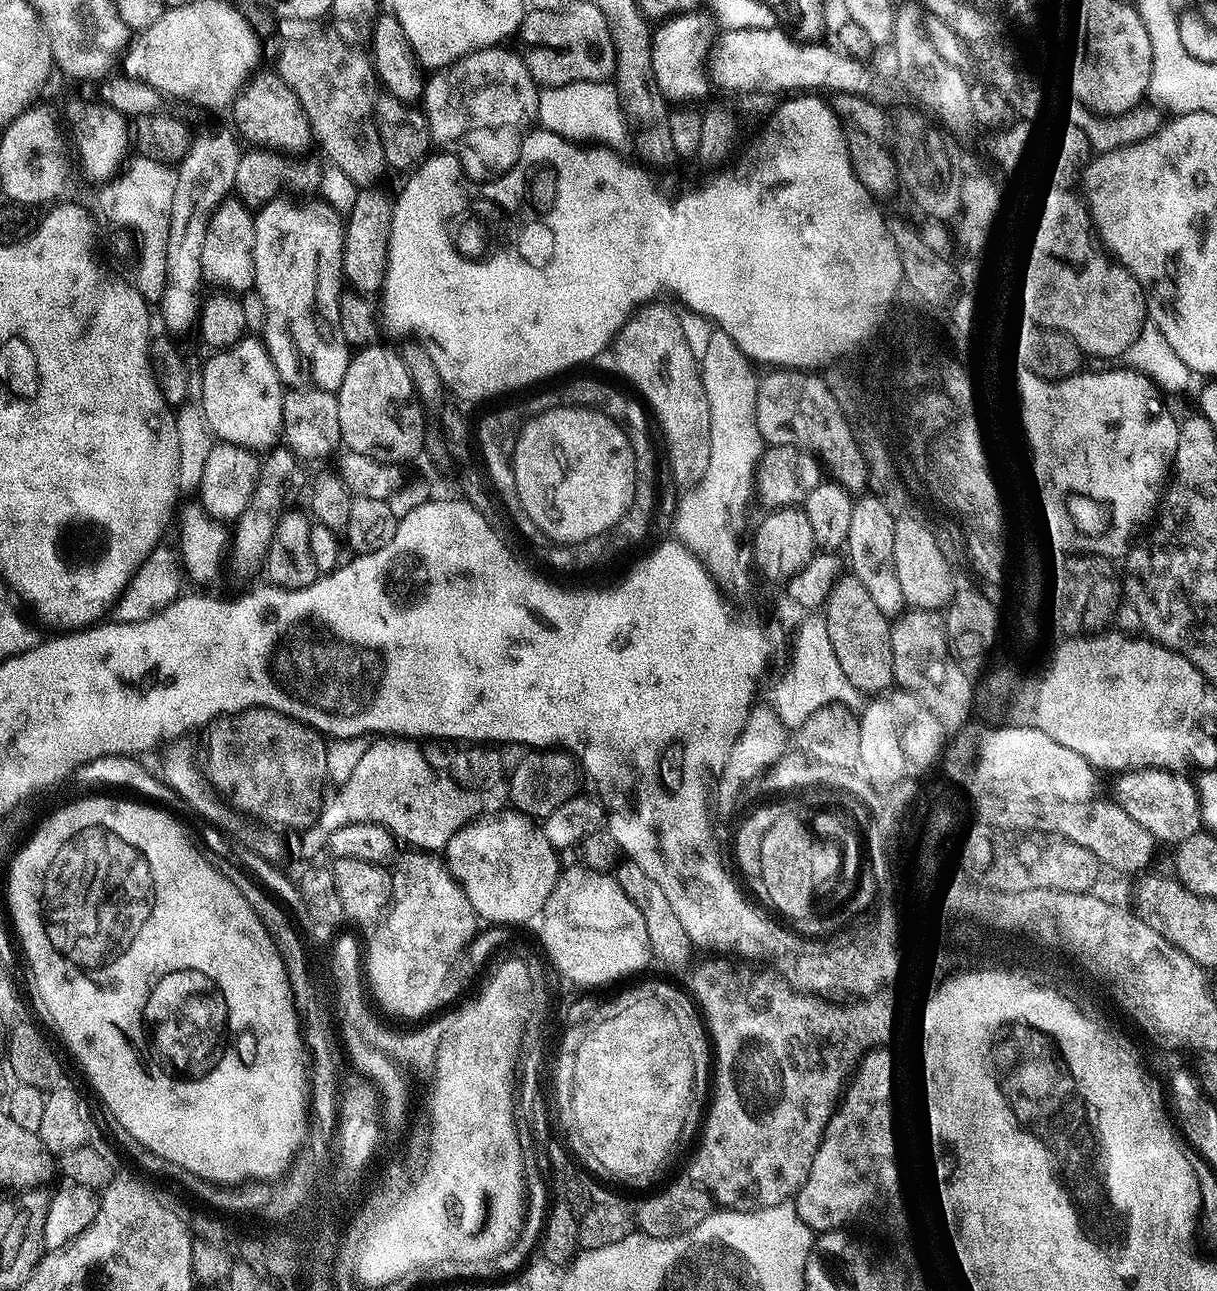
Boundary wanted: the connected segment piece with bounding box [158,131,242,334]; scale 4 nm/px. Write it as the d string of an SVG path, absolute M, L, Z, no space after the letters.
M229 132L197 135L186 158L180 161L174 172L176 181L170 202L170 234L166 238L166 278L158 301L160 316L169 328L165 329L172 334L176 334L176 331L188 332L191 328L193 331L200 318L201 303L196 300L196 280L205 283L200 259L206 226L217 206L229 199L234 189L234 174L242 155L237 137Z

